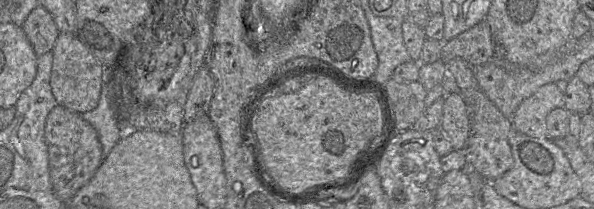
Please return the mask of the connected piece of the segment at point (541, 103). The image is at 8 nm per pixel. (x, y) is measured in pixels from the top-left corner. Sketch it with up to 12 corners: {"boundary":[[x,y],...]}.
{"boundary":[[548,83],[519,105],[512,126],[547,137],[547,115],[564,108],[564,95]]}

